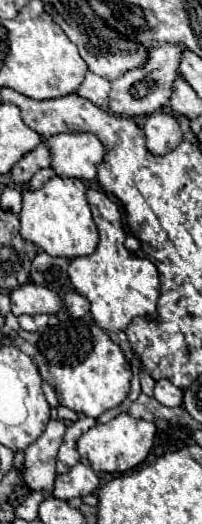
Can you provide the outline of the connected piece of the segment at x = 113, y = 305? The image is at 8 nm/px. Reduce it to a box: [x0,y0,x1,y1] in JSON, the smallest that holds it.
[68,188,160,334]

